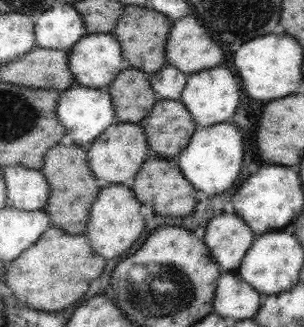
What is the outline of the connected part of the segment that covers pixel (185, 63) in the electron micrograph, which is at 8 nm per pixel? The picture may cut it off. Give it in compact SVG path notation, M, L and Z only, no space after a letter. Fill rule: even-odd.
M185 16L171 24L171 30L169 30L164 44L164 57L167 66L171 65L179 72L188 75L221 64L223 54L221 54L219 46L207 36L205 28L195 18Z

